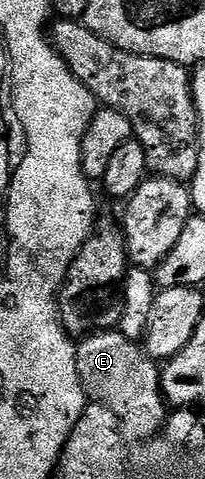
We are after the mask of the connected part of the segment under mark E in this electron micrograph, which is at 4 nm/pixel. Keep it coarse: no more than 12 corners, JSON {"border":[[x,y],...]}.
{"border":[[118,330],[76,344],[85,393],[114,410],[125,441],[170,412],[161,369]]}

